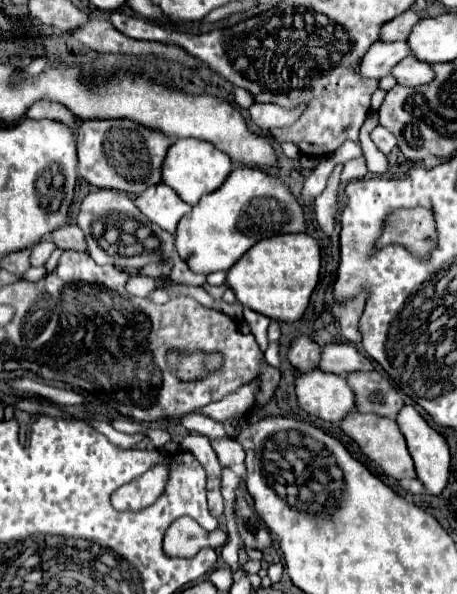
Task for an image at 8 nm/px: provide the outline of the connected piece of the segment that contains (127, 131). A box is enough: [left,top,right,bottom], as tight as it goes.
[76,119,172,195]

